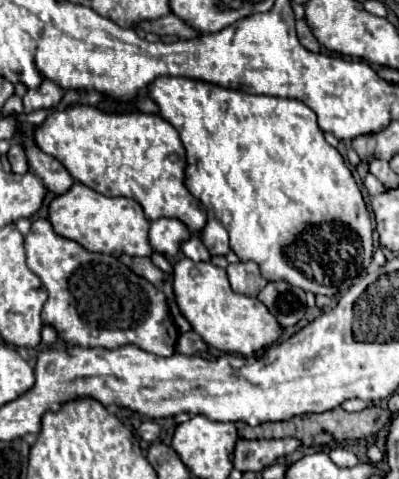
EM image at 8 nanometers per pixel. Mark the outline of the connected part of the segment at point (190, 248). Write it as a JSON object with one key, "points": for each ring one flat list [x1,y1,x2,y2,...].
{"points":[[192,235,184,245,182,245,182,253,192,259,192,261,210,261,210,253,204,247,204,243,200,241,198,235]]}

